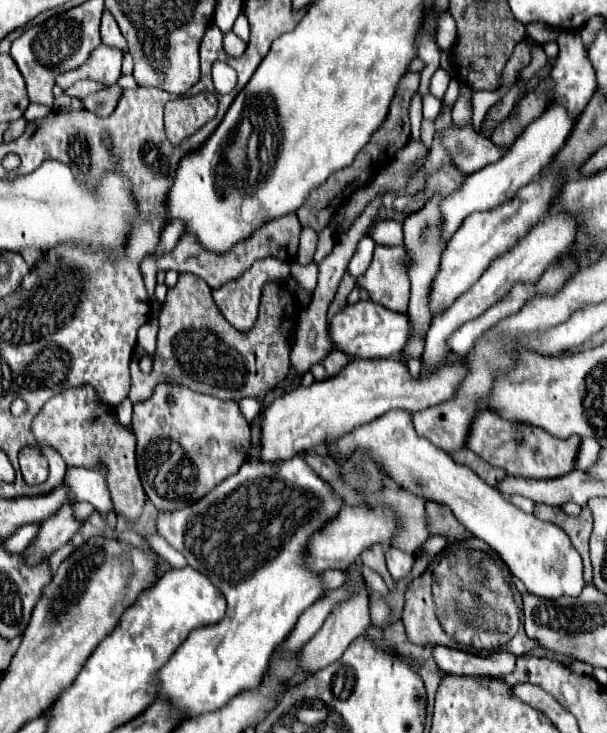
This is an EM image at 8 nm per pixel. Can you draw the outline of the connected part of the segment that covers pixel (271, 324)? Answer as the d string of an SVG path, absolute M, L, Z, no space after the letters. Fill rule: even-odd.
M181 274L177 286L169 288L165 306L159 314L153 370L144 374L139 369L139 362L131 359L129 400L133 404L147 400L161 382L187 386L199 394L209 394L219 400L237 402L249 396L263 396L283 382L291 370L289 338L297 326L299 312L297 296L291 294L285 282L265 282L257 326L253 326L249 334L239 334L239 330L229 328L229 322L217 314L207 282L193 278L193 274Z

